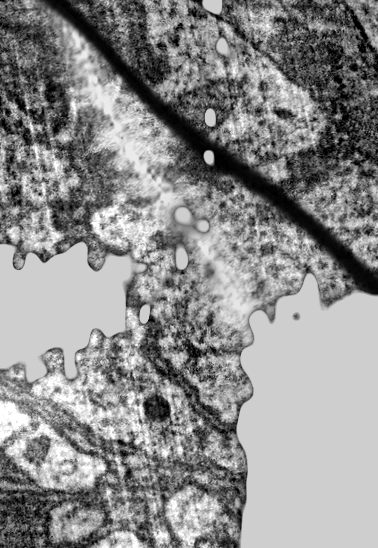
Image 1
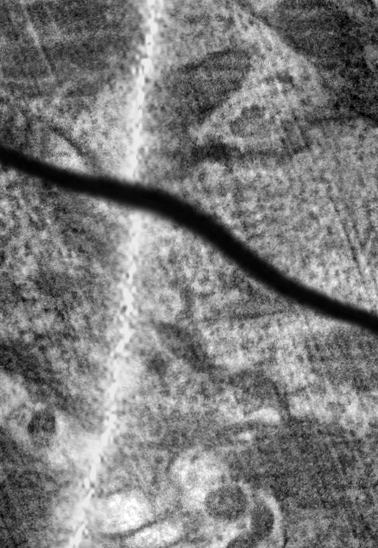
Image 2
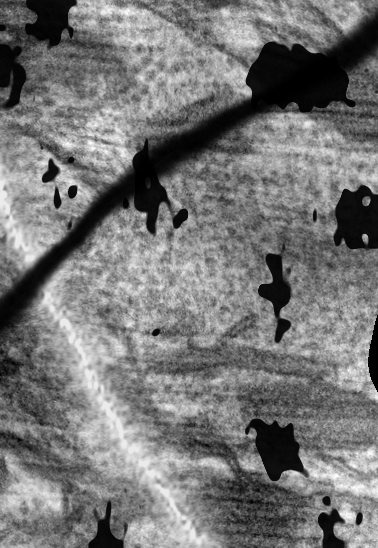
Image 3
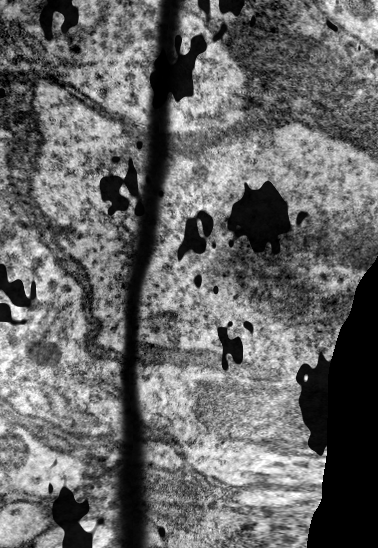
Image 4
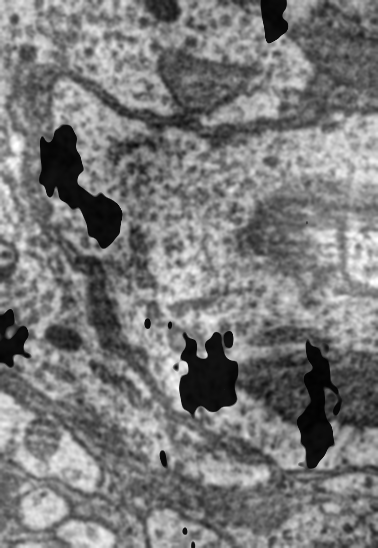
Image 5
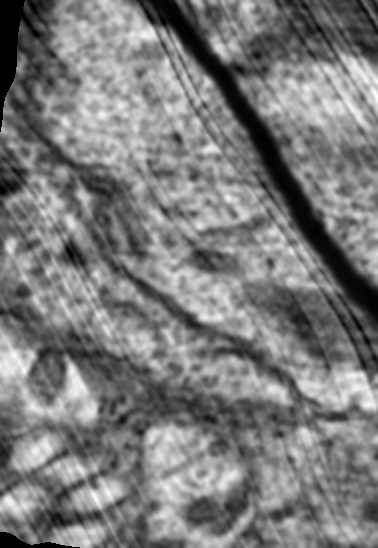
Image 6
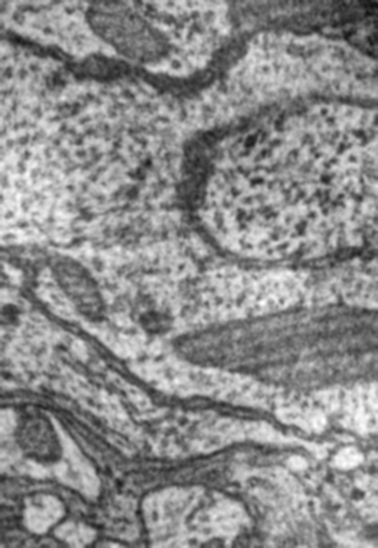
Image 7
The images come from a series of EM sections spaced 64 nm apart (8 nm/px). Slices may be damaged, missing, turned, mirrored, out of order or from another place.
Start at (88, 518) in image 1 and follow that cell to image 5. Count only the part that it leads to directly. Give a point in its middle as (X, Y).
(41, 509)

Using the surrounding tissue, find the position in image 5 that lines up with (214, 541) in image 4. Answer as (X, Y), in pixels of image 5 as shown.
(313, 535)

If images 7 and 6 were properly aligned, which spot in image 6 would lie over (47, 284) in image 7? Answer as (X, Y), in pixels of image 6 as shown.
(108, 219)

